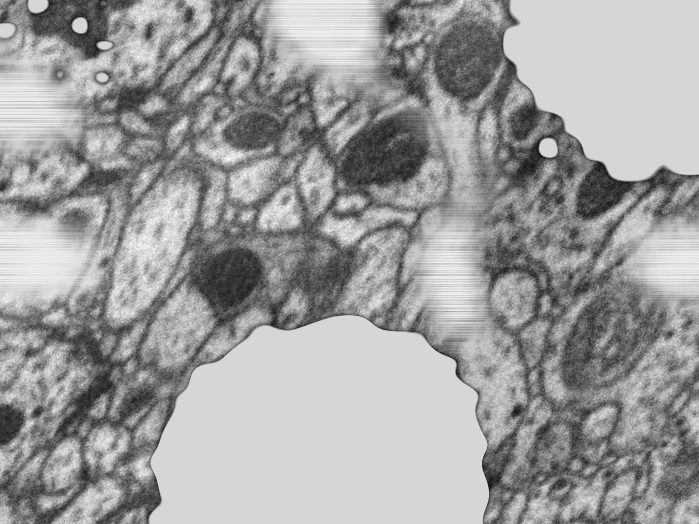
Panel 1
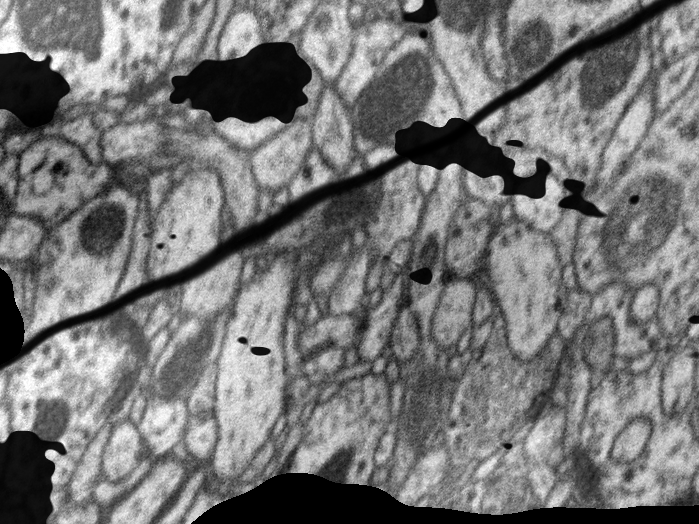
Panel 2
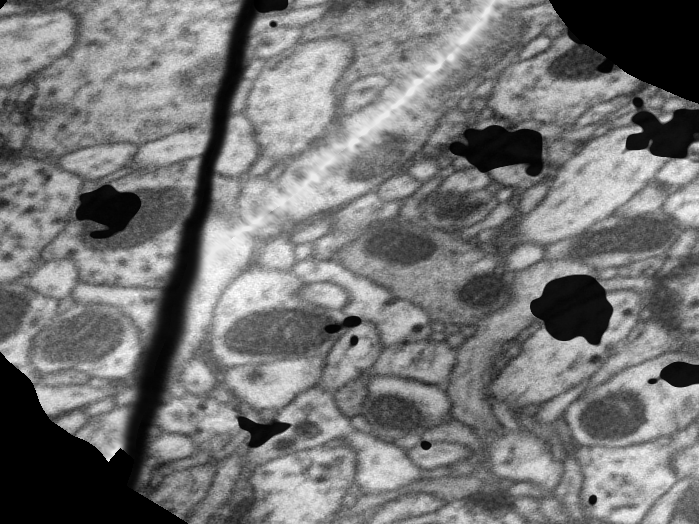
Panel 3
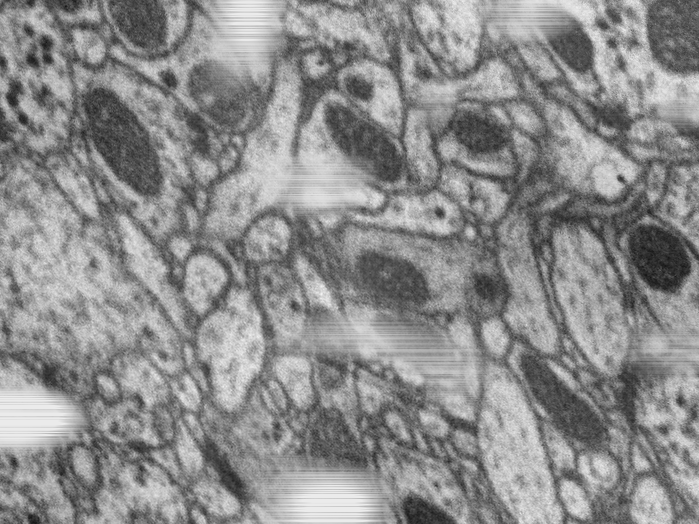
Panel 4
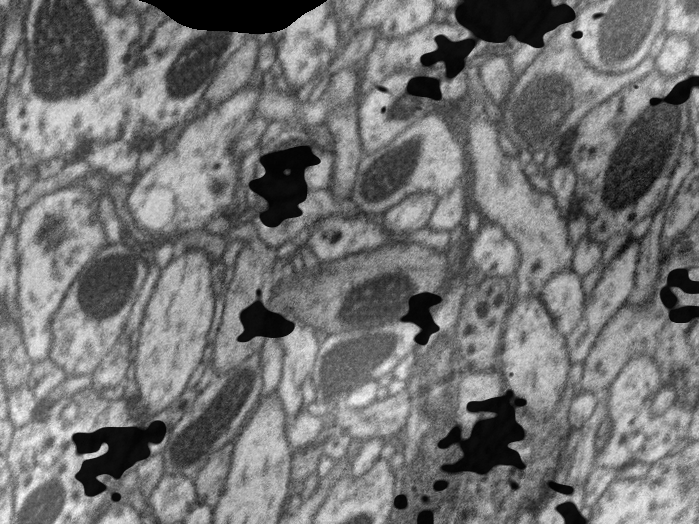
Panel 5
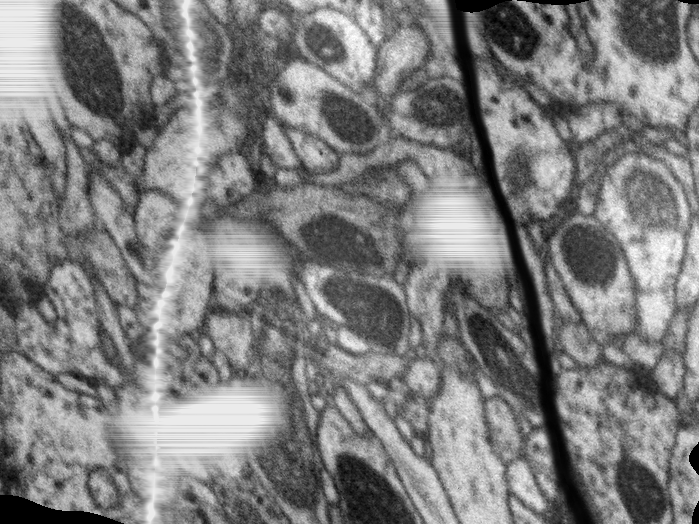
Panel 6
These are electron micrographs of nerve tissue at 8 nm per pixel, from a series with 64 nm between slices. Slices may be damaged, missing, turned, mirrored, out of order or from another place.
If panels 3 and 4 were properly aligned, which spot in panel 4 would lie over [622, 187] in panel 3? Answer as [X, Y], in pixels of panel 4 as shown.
[534, 448]

